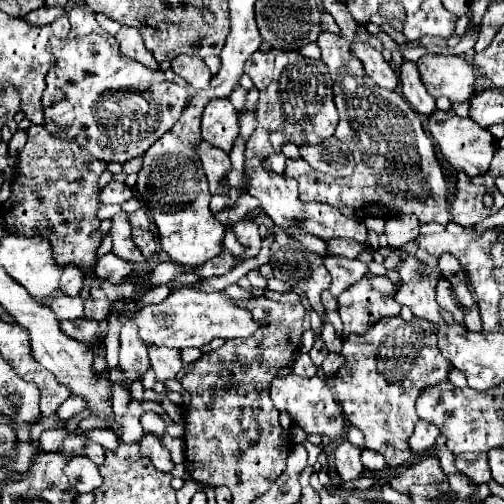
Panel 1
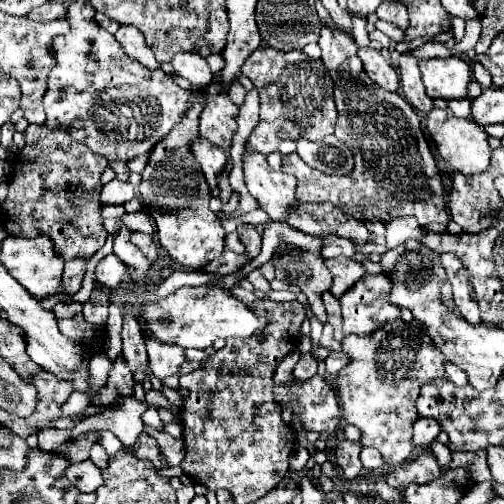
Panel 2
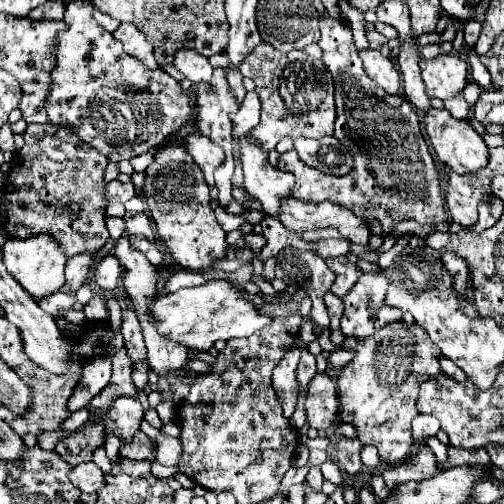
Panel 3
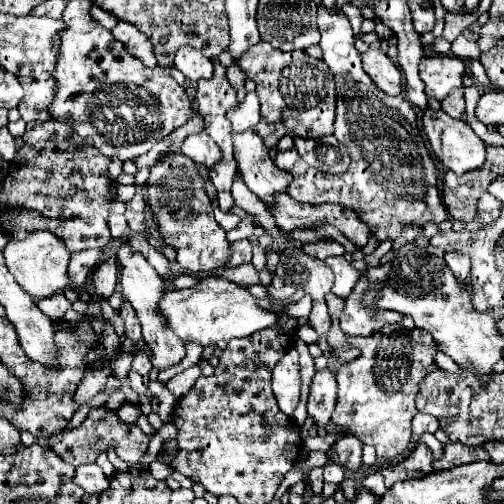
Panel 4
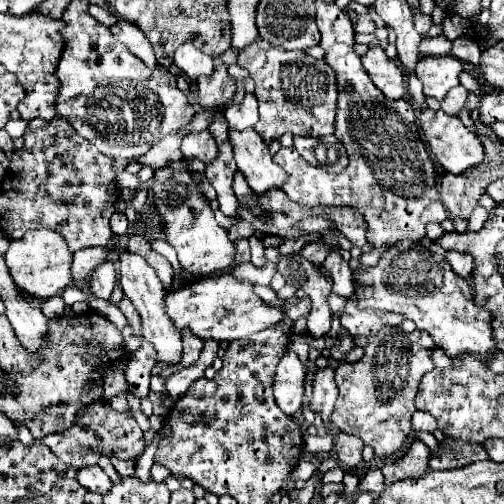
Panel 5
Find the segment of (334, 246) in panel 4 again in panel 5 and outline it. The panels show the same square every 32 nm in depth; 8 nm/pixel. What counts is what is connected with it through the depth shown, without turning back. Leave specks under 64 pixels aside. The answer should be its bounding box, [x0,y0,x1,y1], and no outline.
[300,242,328,266]

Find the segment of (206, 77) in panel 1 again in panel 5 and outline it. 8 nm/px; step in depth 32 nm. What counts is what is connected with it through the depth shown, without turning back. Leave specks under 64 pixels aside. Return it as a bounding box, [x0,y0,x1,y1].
[174,44,214,80]

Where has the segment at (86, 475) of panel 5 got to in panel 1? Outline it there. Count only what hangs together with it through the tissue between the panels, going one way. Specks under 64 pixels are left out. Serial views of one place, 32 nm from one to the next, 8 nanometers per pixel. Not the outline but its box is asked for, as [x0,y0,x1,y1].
[64,456,102,492]

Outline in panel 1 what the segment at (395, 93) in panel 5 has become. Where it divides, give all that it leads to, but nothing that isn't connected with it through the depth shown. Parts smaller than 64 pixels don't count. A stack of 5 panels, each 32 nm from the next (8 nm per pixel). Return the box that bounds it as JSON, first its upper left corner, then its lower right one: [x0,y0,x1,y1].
[354,42,398,90]

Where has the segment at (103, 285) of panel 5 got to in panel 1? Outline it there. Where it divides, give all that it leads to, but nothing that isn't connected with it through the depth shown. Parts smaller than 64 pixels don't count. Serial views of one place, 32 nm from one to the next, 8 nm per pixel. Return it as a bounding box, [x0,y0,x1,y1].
[94,252,132,284]

